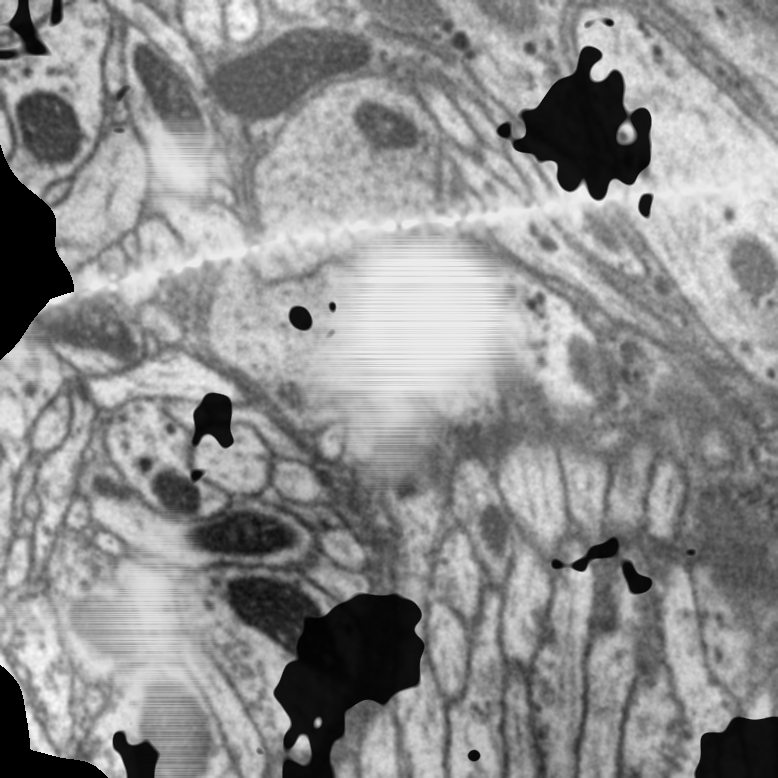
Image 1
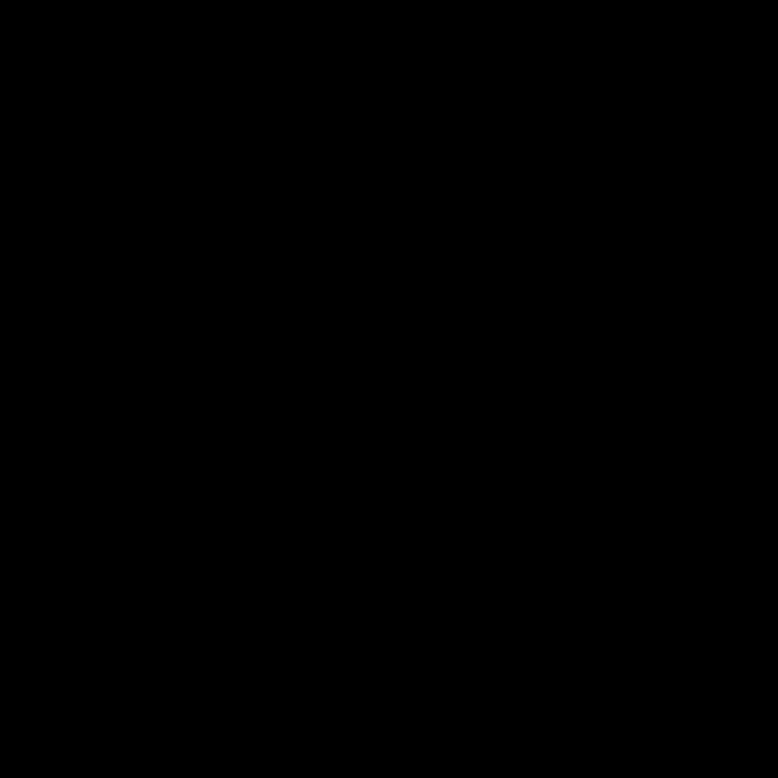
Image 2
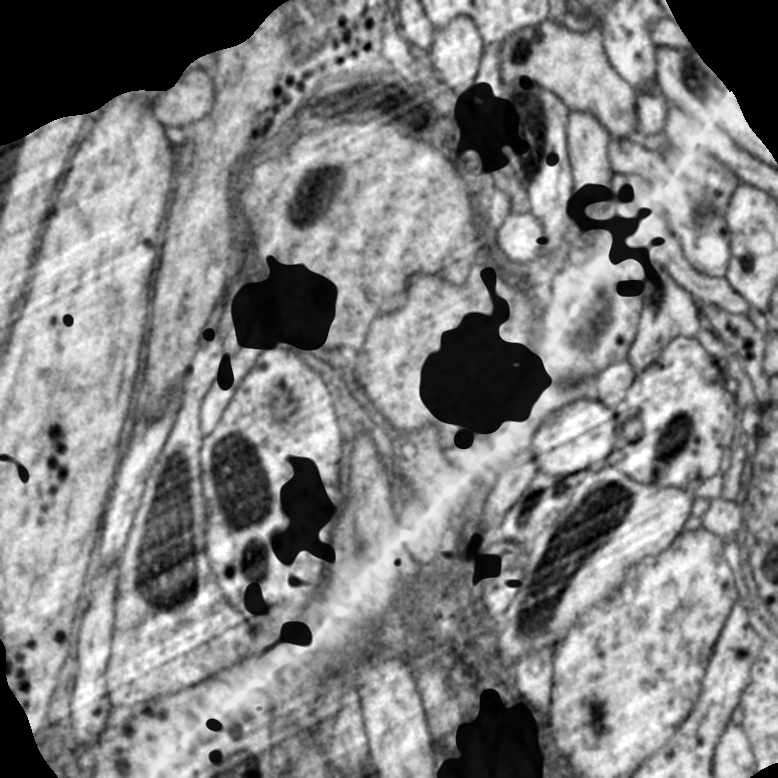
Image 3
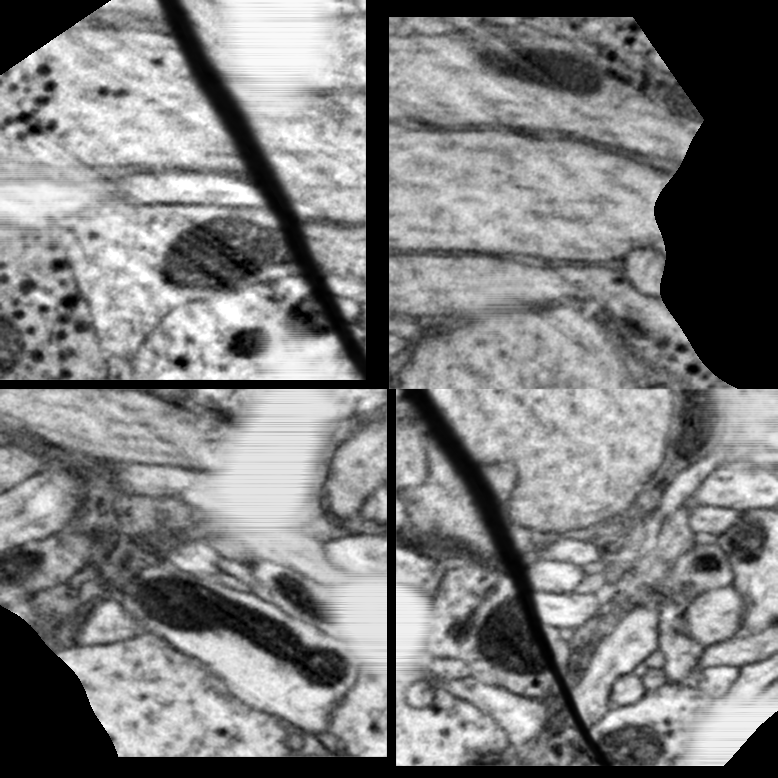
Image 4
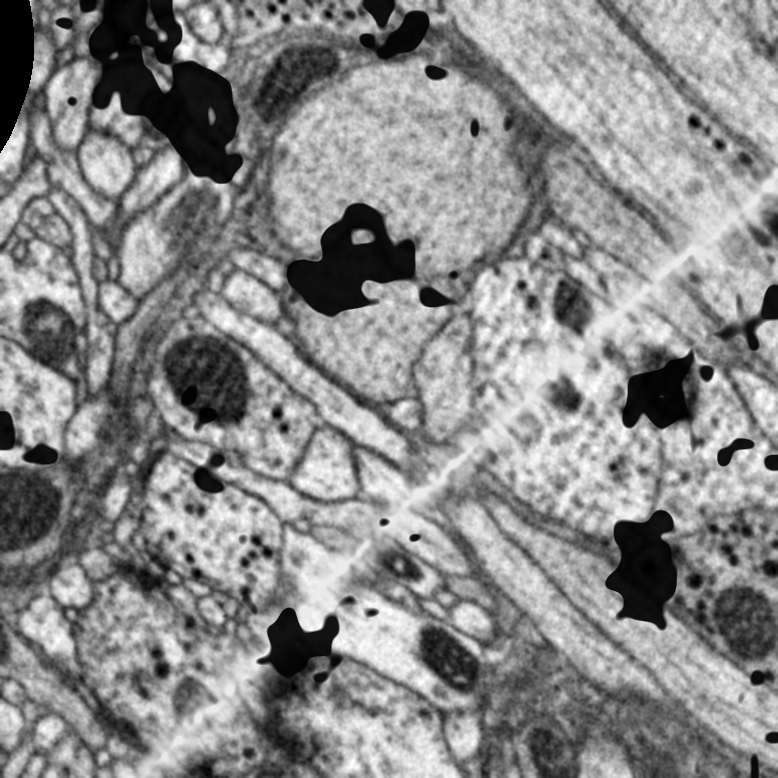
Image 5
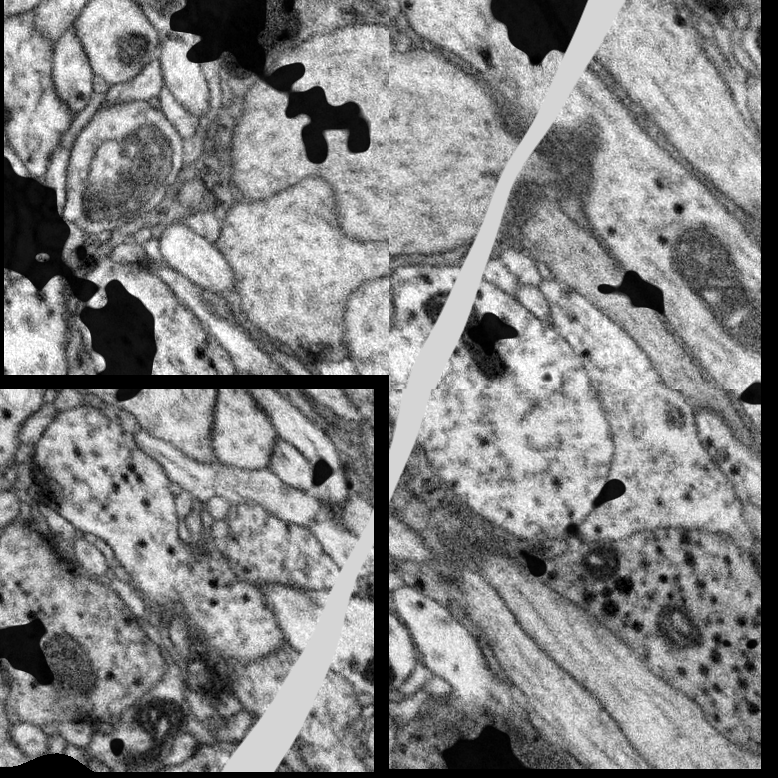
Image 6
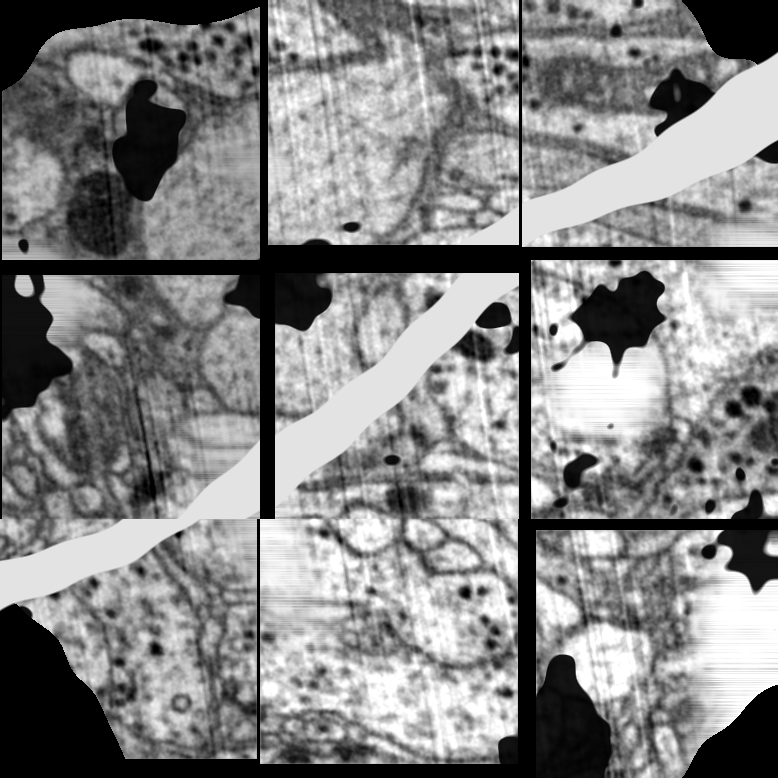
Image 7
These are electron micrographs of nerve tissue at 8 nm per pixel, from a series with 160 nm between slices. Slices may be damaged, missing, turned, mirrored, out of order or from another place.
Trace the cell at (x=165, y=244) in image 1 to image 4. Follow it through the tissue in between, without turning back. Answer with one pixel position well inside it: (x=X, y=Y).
(x=713, y=617)

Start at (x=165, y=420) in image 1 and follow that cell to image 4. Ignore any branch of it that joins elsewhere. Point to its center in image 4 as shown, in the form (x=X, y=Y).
(x=430, y=751)

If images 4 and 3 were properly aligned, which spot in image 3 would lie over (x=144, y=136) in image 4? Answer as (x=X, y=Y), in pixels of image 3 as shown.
(x=39, y=620)

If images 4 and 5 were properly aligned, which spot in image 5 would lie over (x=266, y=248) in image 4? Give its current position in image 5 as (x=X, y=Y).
(x=646, y=349)

